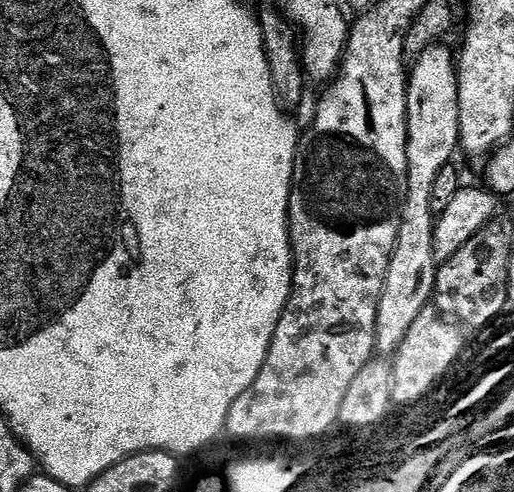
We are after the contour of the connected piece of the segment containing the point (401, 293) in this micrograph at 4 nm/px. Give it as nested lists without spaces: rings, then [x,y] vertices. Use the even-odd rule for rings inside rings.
[[[435,45],[424,49],[413,60],[408,71],[406,84],[406,152],[408,153],[408,189],[406,200],[402,206],[402,224],[394,252],[388,265],[386,284],[380,297],[378,306],[378,338],[376,347],[383,356],[390,357],[398,350],[404,341],[408,329],[420,317],[424,308],[431,306],[434,294],[436,260],[434,258],[434,221],[435,214],[432,209],[432,185],[436,185],[436,177],[440,177],[440,169],[448,165],[455,158],[454,150],[460,147],[458,134],[460,121],[458,120],[458,69],[456,55],[452,50]]]

